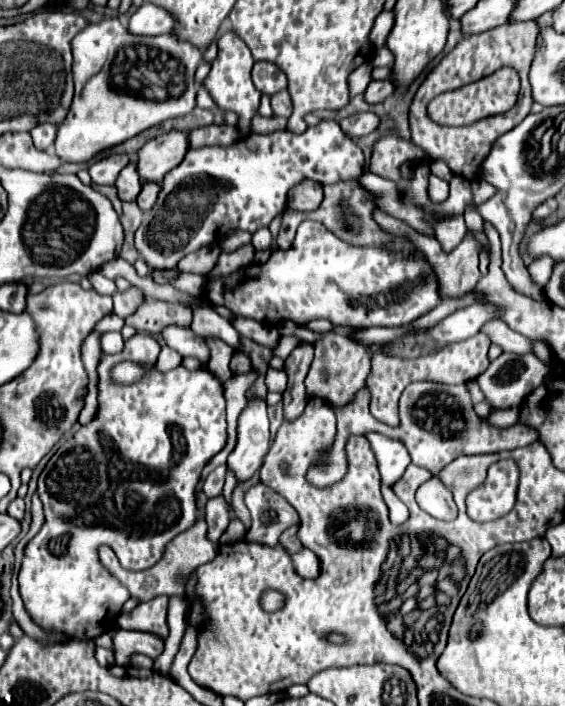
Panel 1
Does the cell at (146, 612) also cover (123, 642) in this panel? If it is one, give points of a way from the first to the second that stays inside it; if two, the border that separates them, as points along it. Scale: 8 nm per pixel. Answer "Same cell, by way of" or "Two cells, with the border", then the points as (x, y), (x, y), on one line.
Two cells, with the border (121, 629), (139, 630), (142, 632), (153, 632), (155, 635), (161, 636), (164, 639)

